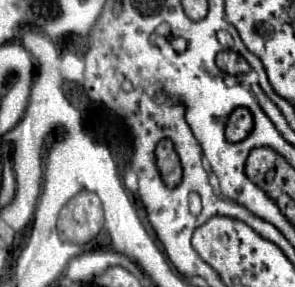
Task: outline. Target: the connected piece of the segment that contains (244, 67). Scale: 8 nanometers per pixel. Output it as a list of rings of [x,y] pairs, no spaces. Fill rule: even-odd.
[[[224,50],[216,56],[216,64],[222,72],[230,74],[230,76],[240,76],[240,74],[246,74],[250,72],[250,64],[236,52],[232,50]]]

